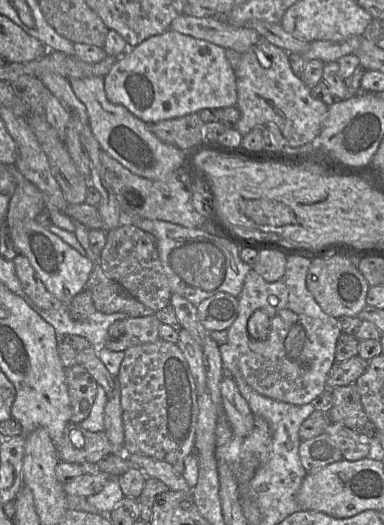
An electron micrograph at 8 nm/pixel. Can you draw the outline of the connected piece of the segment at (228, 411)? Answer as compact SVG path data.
M225 374L220 383L222 411L237 437L246 437L254 426L255 416L241 395L235 380Z

